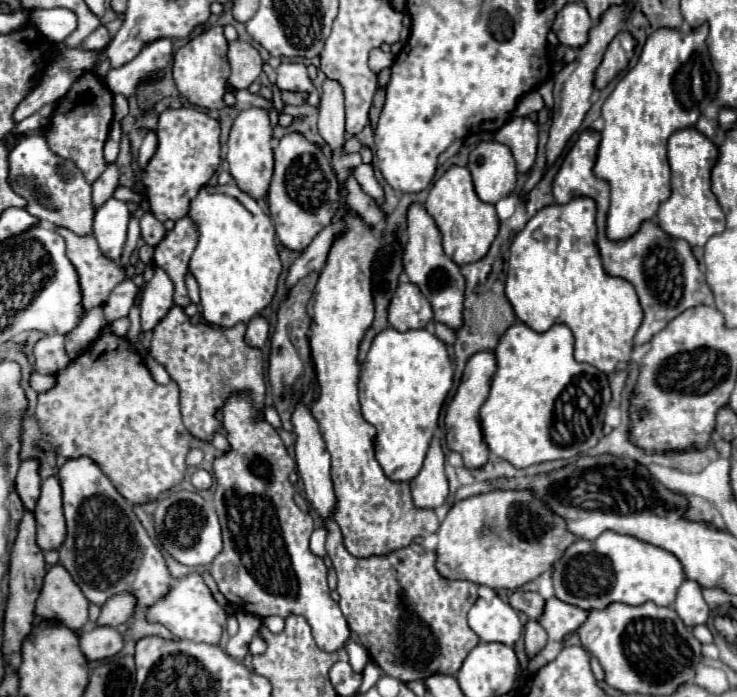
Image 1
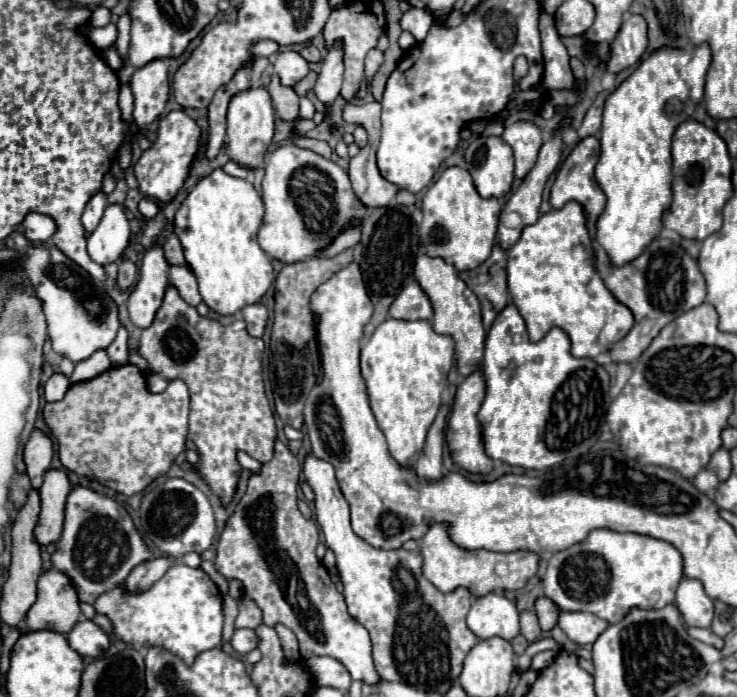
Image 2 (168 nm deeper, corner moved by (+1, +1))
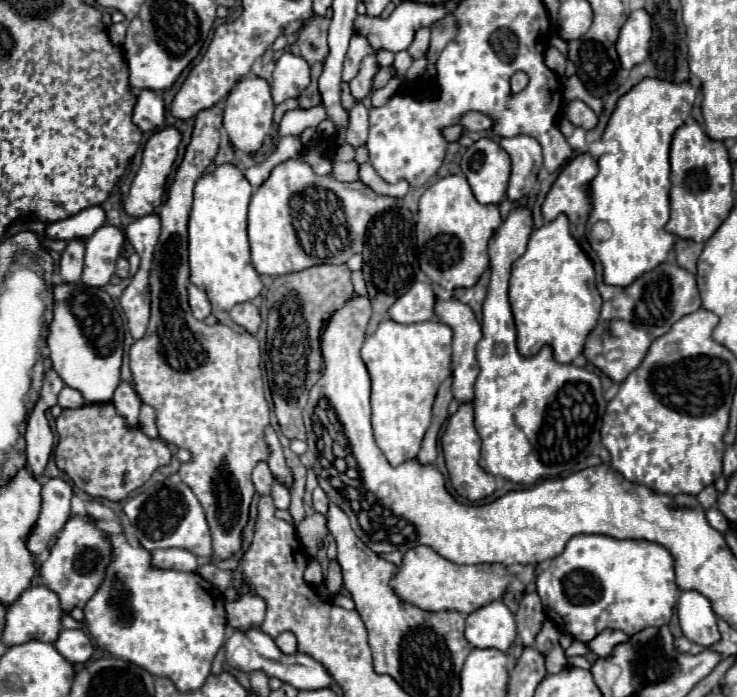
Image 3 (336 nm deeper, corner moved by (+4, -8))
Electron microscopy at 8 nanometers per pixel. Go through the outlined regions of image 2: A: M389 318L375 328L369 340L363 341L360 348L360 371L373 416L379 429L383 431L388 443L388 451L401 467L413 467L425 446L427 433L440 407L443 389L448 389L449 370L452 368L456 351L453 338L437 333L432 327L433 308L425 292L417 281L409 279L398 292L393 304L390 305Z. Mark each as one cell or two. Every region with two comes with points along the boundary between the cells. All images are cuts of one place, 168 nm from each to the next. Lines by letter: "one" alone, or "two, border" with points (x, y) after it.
A: two, border (389, 317), (402, 320), (423, 319), (431, 322)

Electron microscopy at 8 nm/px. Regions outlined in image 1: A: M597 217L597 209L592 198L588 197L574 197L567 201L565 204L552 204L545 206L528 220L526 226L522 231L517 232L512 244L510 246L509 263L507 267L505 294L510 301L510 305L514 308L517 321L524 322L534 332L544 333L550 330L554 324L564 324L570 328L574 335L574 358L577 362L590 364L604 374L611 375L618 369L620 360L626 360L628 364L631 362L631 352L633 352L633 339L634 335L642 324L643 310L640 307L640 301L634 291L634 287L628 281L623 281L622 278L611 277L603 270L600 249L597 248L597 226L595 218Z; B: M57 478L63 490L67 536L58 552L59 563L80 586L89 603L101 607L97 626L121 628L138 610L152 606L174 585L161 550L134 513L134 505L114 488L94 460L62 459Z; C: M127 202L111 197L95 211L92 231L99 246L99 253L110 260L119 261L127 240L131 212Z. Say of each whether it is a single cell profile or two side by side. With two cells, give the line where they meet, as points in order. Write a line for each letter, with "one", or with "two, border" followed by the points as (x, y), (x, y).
A: one
B: two, border (101, 607), (112, 595), (119, 591), (130, 590), (139, 601), (136, 606), (138, 609)
C: one

